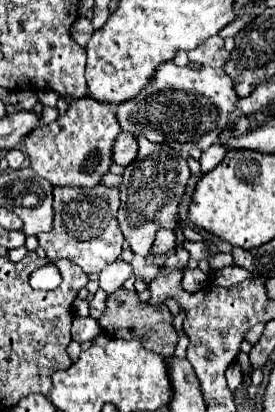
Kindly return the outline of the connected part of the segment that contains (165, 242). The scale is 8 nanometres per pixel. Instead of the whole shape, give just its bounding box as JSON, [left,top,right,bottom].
[152,230,176,254]

